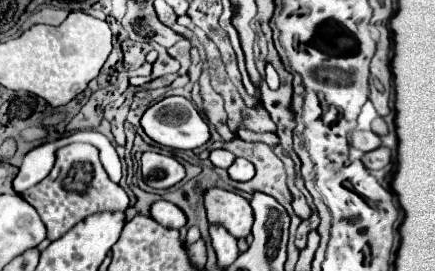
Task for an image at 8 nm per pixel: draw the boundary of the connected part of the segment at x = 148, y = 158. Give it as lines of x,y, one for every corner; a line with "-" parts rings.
145,152
141,156
143,180
151,188
171,188
185,178
185,168
173,156
159,152

